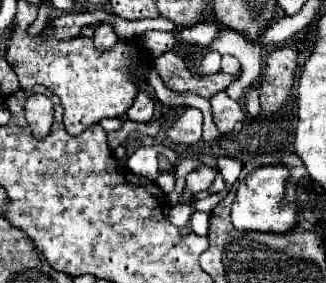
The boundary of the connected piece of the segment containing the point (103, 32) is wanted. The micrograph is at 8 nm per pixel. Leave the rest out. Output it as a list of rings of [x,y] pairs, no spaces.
[[[105,20],[105,22],[95,24],[95,36],[93,36],[93,40],[95,40],[97,50],[109,50],[109,48],[115,46],[115,42],[119,38],[117,38],[117,34],[113,30],[113,24],[109,20]]]

